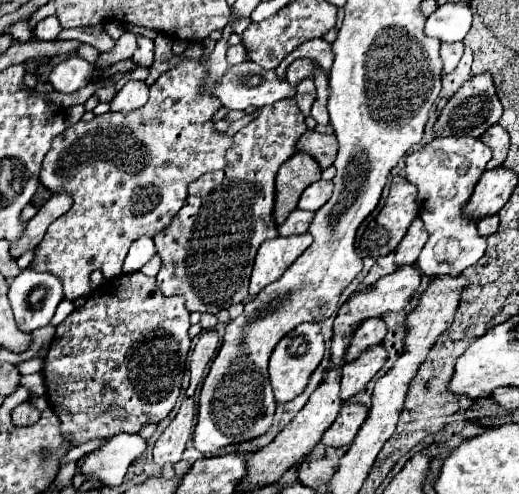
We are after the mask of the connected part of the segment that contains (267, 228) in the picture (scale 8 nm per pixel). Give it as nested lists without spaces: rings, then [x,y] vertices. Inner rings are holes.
[[[282,99],[274,105],[266,105],[232,137],[232,145],[226,151],[226,167],[206,173],[188,185],[184,207],[162,233],[152,237],[156,253],[162,257],[156,279],[166,297],[200,297],[198,311],[202,313],[218,313],[248,297],[248,281],[256,251],[266,239],[278,237],[272,217],[276,173],[280,165],[296,153],[296,143],[306,131],[308,127],[296,99]]]

